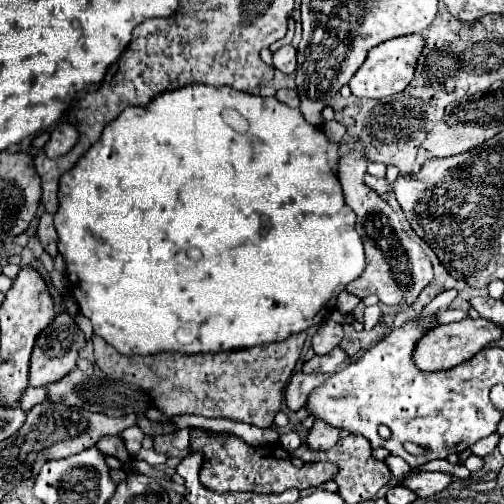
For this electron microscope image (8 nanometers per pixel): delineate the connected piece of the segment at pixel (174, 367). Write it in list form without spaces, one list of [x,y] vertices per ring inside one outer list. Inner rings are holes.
[[[296,333],[280,343],[270,345],[258,345],[250,349],[238,349],[238,351],[220,351],[220,353],[196,353],[196,355],[184,355],[184,353],[158,353],[152,357],[124,357],[122,353],[116,353],[112,345],[108,345],[102,337],[94,337],[94,359],[96,365],[110,377],[120,379],[130,385],[136,385],[144,391],[150,391],[152,399],[156,401],[158,409],[168,415],[202,415],[202,417],[222,417],[230,421],[250,423],[256,427],[270,427],[274,421],[274,415],[280,411],[282,403],[282,391],[292,375],[292,369],[296,361],[300,359],[302,345],[304,345],[306,333]]]

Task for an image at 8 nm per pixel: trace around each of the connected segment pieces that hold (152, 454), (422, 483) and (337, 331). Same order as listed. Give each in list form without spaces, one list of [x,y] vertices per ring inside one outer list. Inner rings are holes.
[[[140,449],[136,455],[130,456],[132,460],[145,460],[151,466],[165,463],[167,457],[160,453],[156,453],[154,449]]]
[[[430,471],[410,473],[410,475],[402,481],[402,487],[408,487],[410,491],[414,491],[414,493],[416,493],[418,497],[422,497],[422,499],[440,493],[440,491],[446,489],[448,485],[450,485],[450,475],[446,475],[446,473],[430,473]]]
[[[324,321],[318,327],[318,331],[316,331],[314,339],[312,339],[312,349],[314,349],[316,355],[326,355],[334,347],[340,345],[342,337],[344,337],[344,331],[342,331],[340,323],[336,323],[336,321]]]

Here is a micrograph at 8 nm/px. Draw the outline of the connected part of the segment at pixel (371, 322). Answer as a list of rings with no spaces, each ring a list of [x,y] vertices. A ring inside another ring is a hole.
[[[372,305],[372,307],[366,307],[364,311],[364,329],[372,329],[382,317],[382,311],[378,305]]]

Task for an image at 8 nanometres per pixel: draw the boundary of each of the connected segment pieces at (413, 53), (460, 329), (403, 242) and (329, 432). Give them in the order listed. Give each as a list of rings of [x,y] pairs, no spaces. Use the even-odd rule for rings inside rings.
[[[418,33],[388,39],[380,45],[376,45],[374,49],[370,49],[366,61],[360,65],[360,69],[354,73],[354,77],[348,83],[352,89],[352,95],[356,95],[356,97],[388,97],[388,95],[404,91],[410,85],[410,81],[414,79],[416,61],[422,55],[422,49],[424,49],[424,37]]]
[[[466,317],[456,323],[436,325],[436,327],[428,329],[428,333],[424,333],[424,337],[420,337],[420,341],[416,343],[416,353],[412,357],[420,371],[444,371],[444,369],[452,369],[452,367],[472,359],[472,355],[482,351],[490,341],[500,339],[500,335],[502,335],[502,329],[496,323]]]
[[[348,151],[346,155],[340,157],[338,163],[338,179],[344,189],[348,205],[356,213],[356,231],[362,237],[366,251],[364,273],[352,283],[348,283],[346,291],[350,291],[360,299],[364,299],[366,295],[376,295],[380,303],[388,307],[412,305],[418,299],[420,291],[432,281],[432,265],[422,247],[402,229],[394,209],[376,191],[364,185],[366,165],[368,159],[360,151]]]
[[[314,421],[314,427],[308,433],[306,445],[310,451],[328,451],[330,447],[336,445],[336,441],[340,439],[340,431],[332,429],[330,425],[326,425],[324,421]]]

